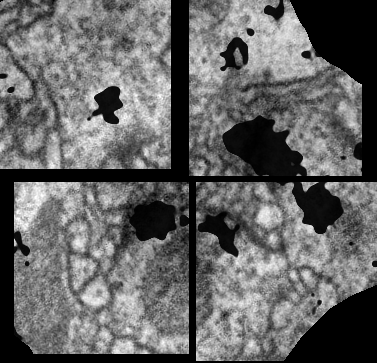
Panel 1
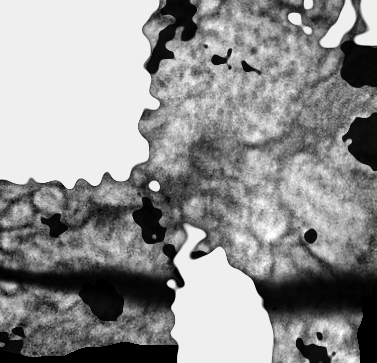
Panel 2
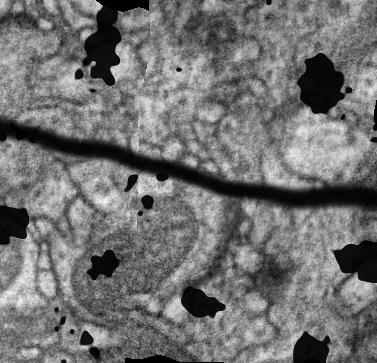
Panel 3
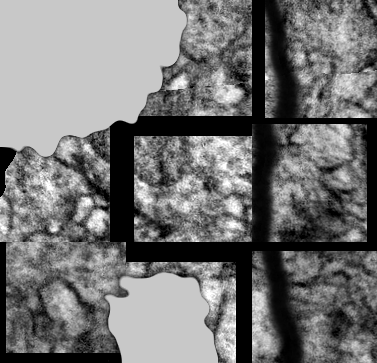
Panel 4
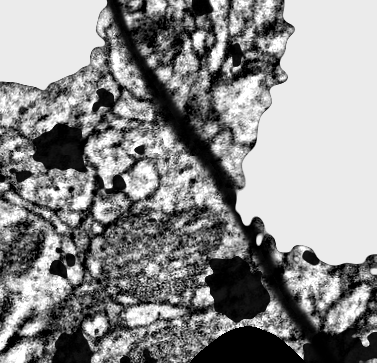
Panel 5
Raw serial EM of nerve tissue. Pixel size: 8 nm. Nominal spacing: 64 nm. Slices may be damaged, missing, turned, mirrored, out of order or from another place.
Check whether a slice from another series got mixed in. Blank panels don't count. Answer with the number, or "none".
none

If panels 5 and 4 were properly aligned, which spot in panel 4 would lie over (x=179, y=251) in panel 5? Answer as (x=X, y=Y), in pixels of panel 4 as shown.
(x=143, y=140)

